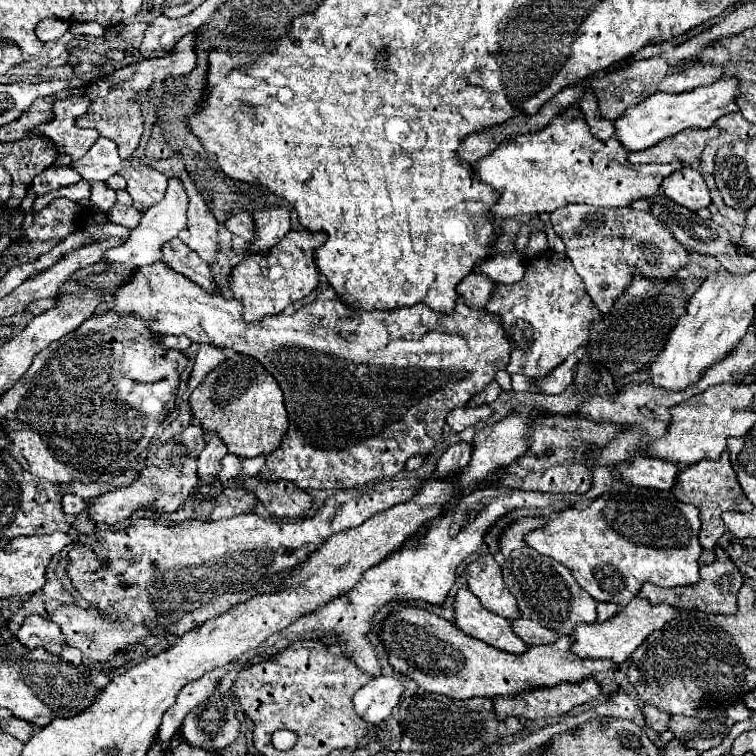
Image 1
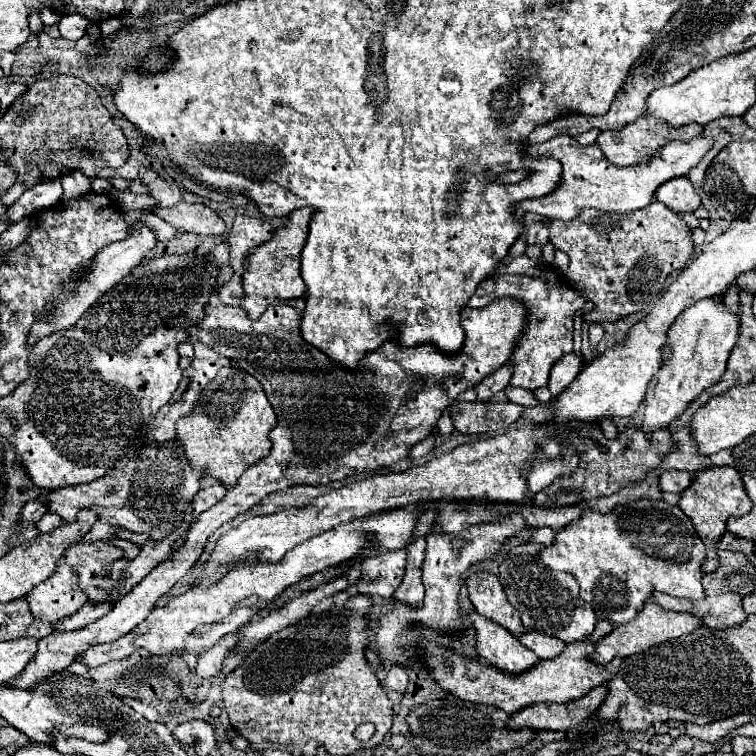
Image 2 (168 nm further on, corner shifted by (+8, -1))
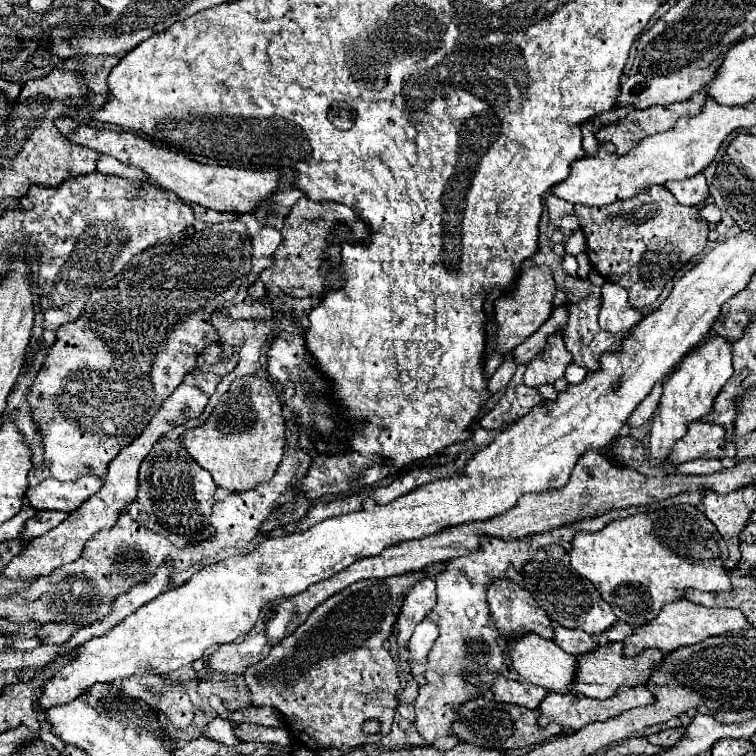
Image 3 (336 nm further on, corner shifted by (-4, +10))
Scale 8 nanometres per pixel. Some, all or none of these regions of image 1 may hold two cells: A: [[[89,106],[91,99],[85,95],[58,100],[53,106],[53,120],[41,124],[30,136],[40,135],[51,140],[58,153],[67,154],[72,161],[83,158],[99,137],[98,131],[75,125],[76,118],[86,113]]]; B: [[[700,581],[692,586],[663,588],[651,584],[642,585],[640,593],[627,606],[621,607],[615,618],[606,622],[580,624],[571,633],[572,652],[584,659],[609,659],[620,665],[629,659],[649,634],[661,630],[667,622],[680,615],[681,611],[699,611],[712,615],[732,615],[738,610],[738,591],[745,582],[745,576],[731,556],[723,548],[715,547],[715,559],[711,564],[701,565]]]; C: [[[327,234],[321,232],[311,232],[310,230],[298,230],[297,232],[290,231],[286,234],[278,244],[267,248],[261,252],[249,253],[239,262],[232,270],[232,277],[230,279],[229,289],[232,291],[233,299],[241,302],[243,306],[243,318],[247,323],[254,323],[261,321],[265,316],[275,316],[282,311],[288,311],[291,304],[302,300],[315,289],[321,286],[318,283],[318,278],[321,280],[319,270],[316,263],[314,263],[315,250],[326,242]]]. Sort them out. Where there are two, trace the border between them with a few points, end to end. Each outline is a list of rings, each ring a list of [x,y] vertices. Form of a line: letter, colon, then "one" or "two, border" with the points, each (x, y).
A: one
B: two, border (639, 596), (645, 597), (652, 603), (667, 603), (680, 611)
C: one

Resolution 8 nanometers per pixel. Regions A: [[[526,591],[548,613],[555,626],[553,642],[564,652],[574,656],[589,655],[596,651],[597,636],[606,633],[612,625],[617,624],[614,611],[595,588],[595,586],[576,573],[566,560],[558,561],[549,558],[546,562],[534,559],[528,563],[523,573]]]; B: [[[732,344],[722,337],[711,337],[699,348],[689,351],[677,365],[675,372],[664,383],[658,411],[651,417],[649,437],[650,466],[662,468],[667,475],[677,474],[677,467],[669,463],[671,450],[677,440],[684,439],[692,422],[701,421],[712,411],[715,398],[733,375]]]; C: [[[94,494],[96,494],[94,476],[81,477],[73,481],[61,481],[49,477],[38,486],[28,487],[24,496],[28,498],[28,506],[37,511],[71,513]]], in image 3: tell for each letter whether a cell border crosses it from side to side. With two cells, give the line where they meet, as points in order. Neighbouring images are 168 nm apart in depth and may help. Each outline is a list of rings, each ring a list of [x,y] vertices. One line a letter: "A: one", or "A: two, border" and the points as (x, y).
A: two, border (555, 626), (578, 628), (596, 637)
B: one
C: one

